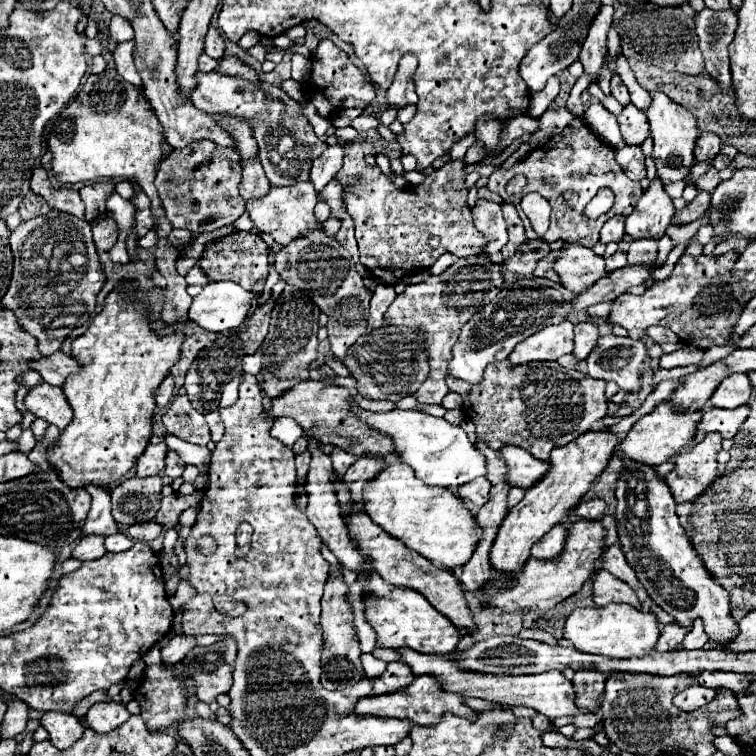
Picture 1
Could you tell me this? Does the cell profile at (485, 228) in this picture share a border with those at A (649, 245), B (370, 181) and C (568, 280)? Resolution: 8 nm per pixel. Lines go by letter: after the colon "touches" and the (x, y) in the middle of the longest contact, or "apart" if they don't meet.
A: apart
B: touches (477, 230)
C: apart

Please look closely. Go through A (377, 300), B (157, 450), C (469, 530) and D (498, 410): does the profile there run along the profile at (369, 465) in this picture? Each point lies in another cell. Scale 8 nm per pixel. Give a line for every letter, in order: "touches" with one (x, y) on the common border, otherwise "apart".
A: apart
B: apart
C: touches (375, 474)
D: apart

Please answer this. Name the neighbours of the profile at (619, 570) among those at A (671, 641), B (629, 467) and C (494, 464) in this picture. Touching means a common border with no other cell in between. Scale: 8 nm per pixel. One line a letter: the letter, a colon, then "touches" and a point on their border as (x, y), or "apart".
A: apart
B: touches (633, 570)
C: apart

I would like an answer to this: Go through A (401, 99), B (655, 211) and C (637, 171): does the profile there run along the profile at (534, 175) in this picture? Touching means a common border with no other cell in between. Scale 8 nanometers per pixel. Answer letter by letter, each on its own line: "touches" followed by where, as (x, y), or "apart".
A: apart
B: touches (635, 204)
C: touches (623, 169)

